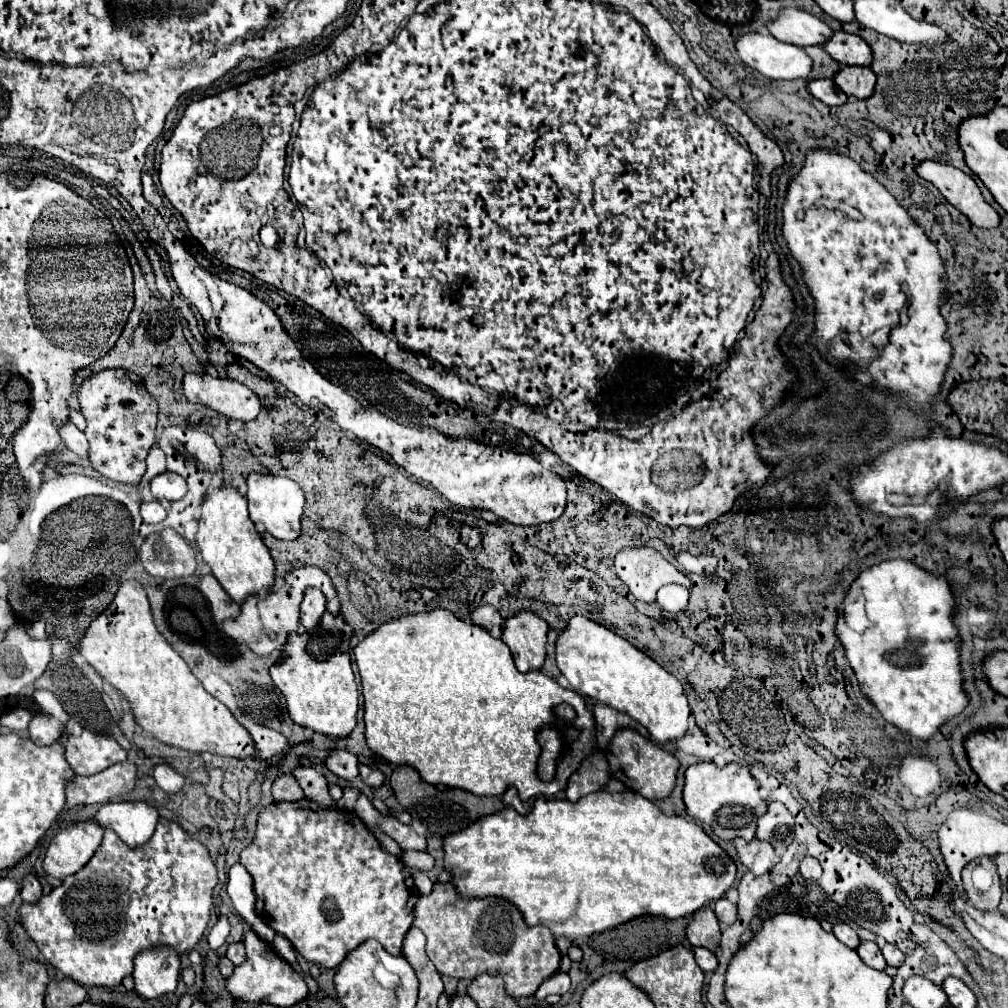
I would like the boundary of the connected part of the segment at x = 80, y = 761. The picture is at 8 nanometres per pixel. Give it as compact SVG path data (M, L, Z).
M83 730L81 736L69 736L65 756L79 776L93 776L127 760L127 752L113 736L95 734L91 730Z

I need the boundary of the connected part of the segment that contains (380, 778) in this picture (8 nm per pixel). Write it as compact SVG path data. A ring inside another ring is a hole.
M365 764L359 766L359 776L361 776L361 780L363 780L365 784L369 784L369 786L373 786L373 788L377 788L377 786L381 786L381 784L385 782L385 776L383 776L381 770L371 768L371 766L365 766Z

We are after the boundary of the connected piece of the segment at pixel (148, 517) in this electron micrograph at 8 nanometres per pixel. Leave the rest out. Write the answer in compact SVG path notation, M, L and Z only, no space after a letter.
M141 502L139 514L141 514L143 522L147 522L147 524L157 524L157 522L161 522L161 520L167 516L167 510L165 510L165 506L159 504L159 502Z

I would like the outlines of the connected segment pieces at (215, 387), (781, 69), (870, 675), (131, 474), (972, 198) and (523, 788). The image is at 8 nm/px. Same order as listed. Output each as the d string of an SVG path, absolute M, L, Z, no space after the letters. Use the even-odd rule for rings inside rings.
M185 374L183 392L189 402L205 404L233 420L255 420L261 402L253 390L231 378L213 378L209 374Z
M741 34L735 40L735 50L749 68L761 72L771 80L807 78L813 66L803 48L779 42L771 34Z
M887 560L867 568L851 582L843 598L843 606L851 606L861 598L865 600L863 610L867 614L865 618L869 620L869 626L863 632L855 632L845 620L841 620L841 616L835 624L835 636L845 648L845 658L859 680L861 694L889 724L909 736L927 740L943 722L961 714L961 710L967 706L967 696L961 686L963 676L959 670L959 632L951 622L951 612L955 606L953 592L943 576L929 574L913 562Z
M105 370L83 382L79 390L81 412L87 418L89 462L93 468L121 484L139 484L145 474L149 448L155 444L157 402L147 394L143 382L125 370Z
M923 160L915 166L915 172L919 178L931 182L949 204L953 204L959 212L963 212L971 220L971 224L979 228L999 226L1001 222L999 214L993 210L993 206L989 206L983 200L975 180L965 172L961 172L959 168Z
M437 608L423 614L399 616L371 632L353 648L353 654L363 682L367 746L389 764L415 768L427 784L461 788L477 796L503 796L509 786L515 786L519 798L525 802L539 794L553 796L565 790L569 776L595 750L595 718L575 690L559 688L541 670L521 674L503 640L493 638L471 622L455 618L449 610ZM563 702L571 704L577 714L569 726L555 716L555 708ZM543 726L561 730L569 746L569 752L565 750L559 758L557 780L551 782L537 776L537 758L541 754L537 734Z

